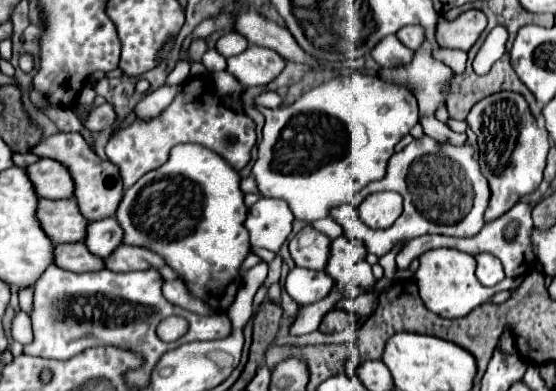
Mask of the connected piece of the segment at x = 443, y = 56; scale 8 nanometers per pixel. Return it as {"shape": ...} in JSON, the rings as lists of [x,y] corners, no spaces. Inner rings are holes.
{"shape":[[[436,49],[432,53],[438,61],[442,61],[444,65],[452,67],[452,71],[456,75],[460,75],[466,67],[466,51],[460,51],[460,49]]]}

